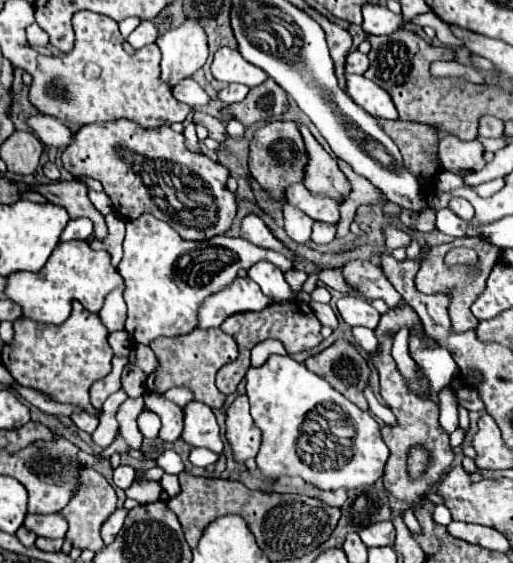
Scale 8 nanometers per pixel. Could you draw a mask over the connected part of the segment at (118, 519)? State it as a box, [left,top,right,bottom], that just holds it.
[100,508,128,544]

